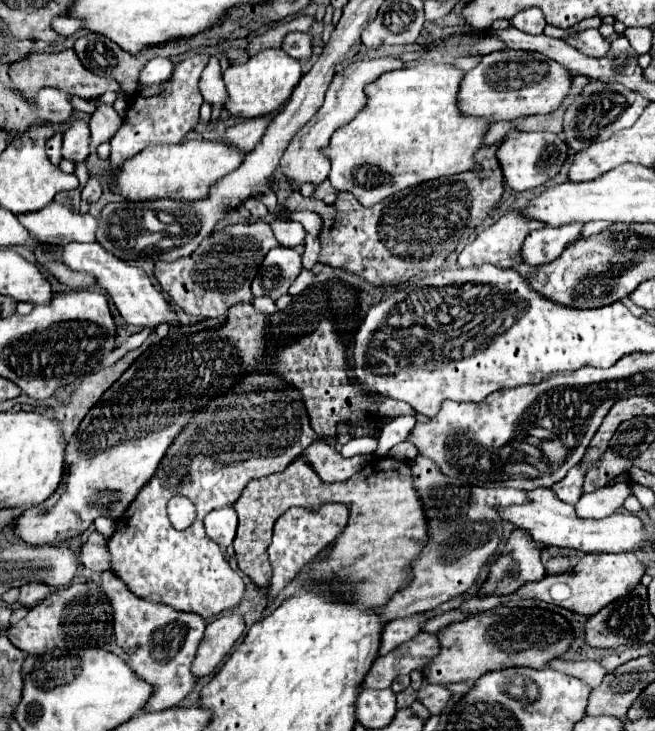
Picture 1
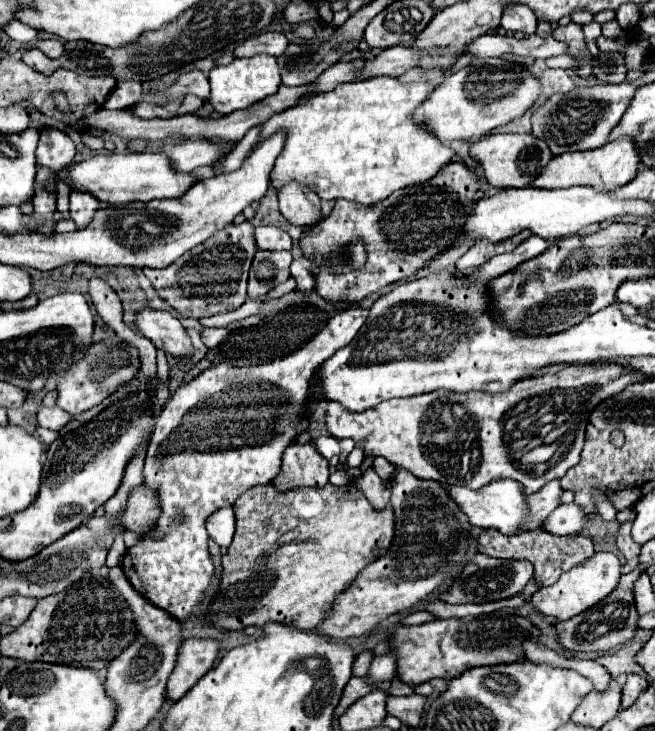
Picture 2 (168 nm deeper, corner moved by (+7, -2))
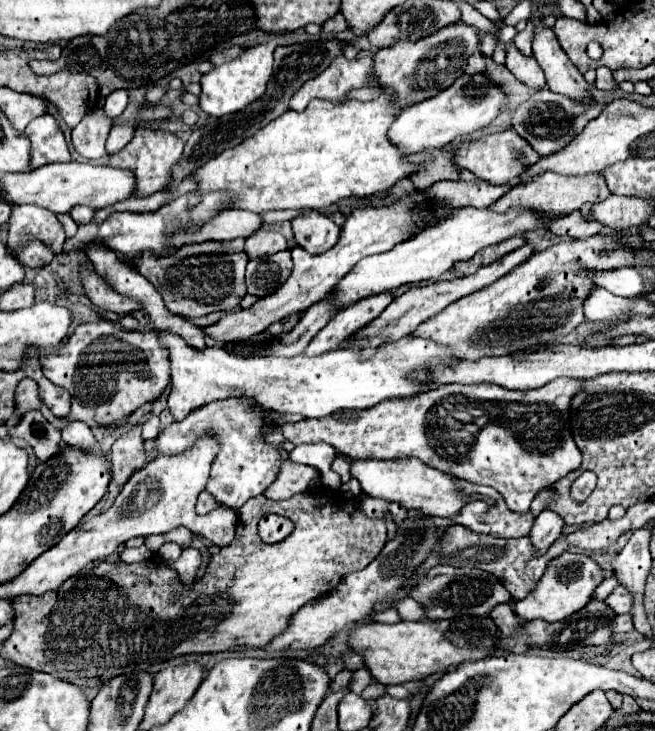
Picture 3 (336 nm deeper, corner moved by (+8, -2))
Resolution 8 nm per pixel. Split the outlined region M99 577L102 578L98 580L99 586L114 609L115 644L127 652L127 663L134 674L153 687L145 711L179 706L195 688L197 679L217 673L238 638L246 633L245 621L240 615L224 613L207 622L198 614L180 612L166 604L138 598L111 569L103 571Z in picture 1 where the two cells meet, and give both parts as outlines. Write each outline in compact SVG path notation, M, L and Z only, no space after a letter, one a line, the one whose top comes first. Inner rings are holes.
M111 569L99 574L102 578L98 580L99 586L103 588L103 593L110 600L111 609L114 609L114 637L115 641L124 652L127 652L128 666L134 671L134 674L149 683L153 687L153 693L144 706L145 711L162 711L169 710L171 707L177 707L184 698L192 692L197 684L197 679L193 676L191 666L194 657L196 657L198 645L204 637L207 621L204 618L189 612L180 612L172 607L159 602L150 602L138 598L125 585L124 581Z
M224 613L209 621L191 666L193 676L200 679L215 675L243 633L246 633L245 621L240 615Z

